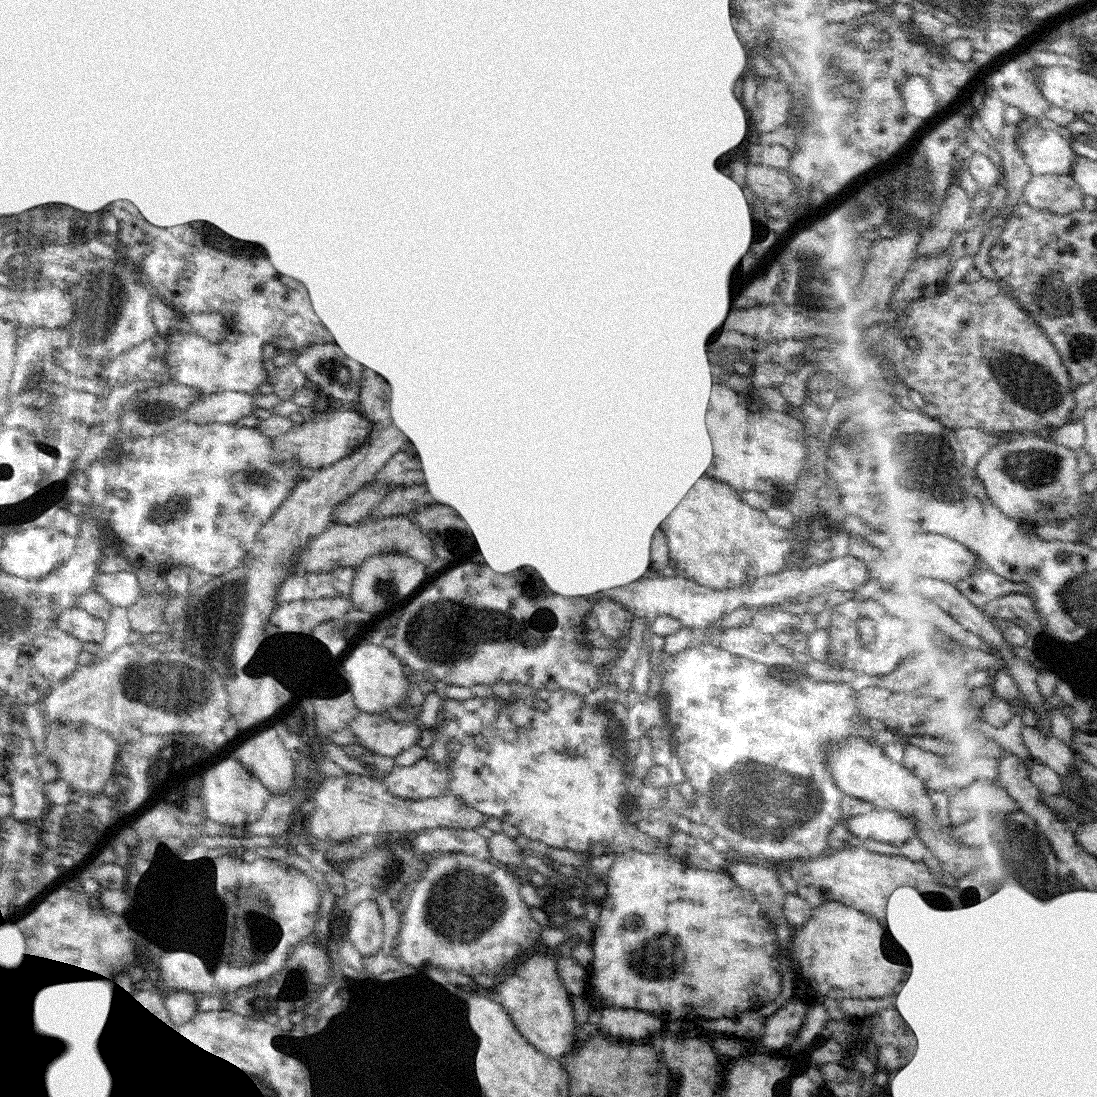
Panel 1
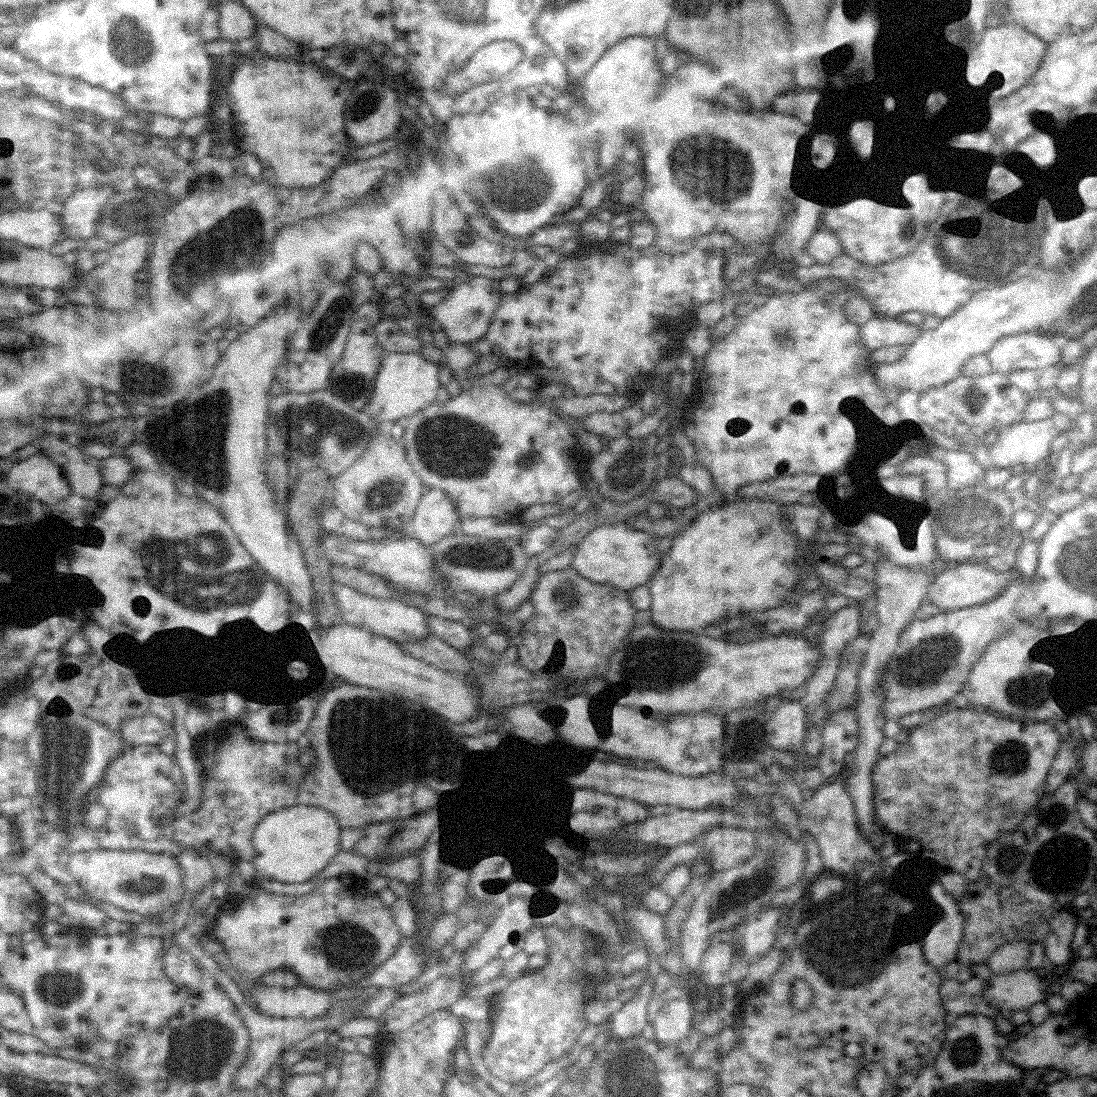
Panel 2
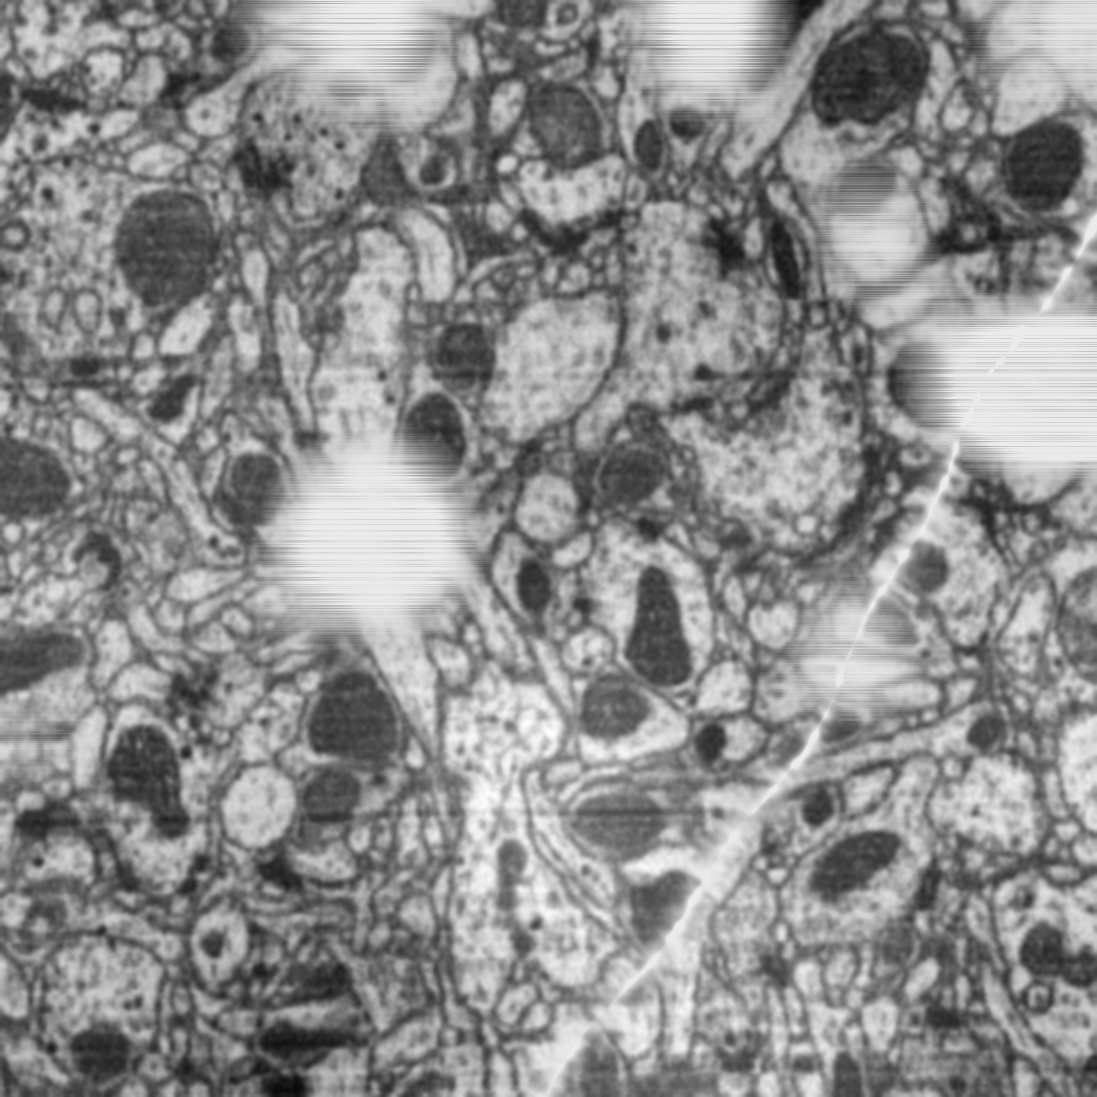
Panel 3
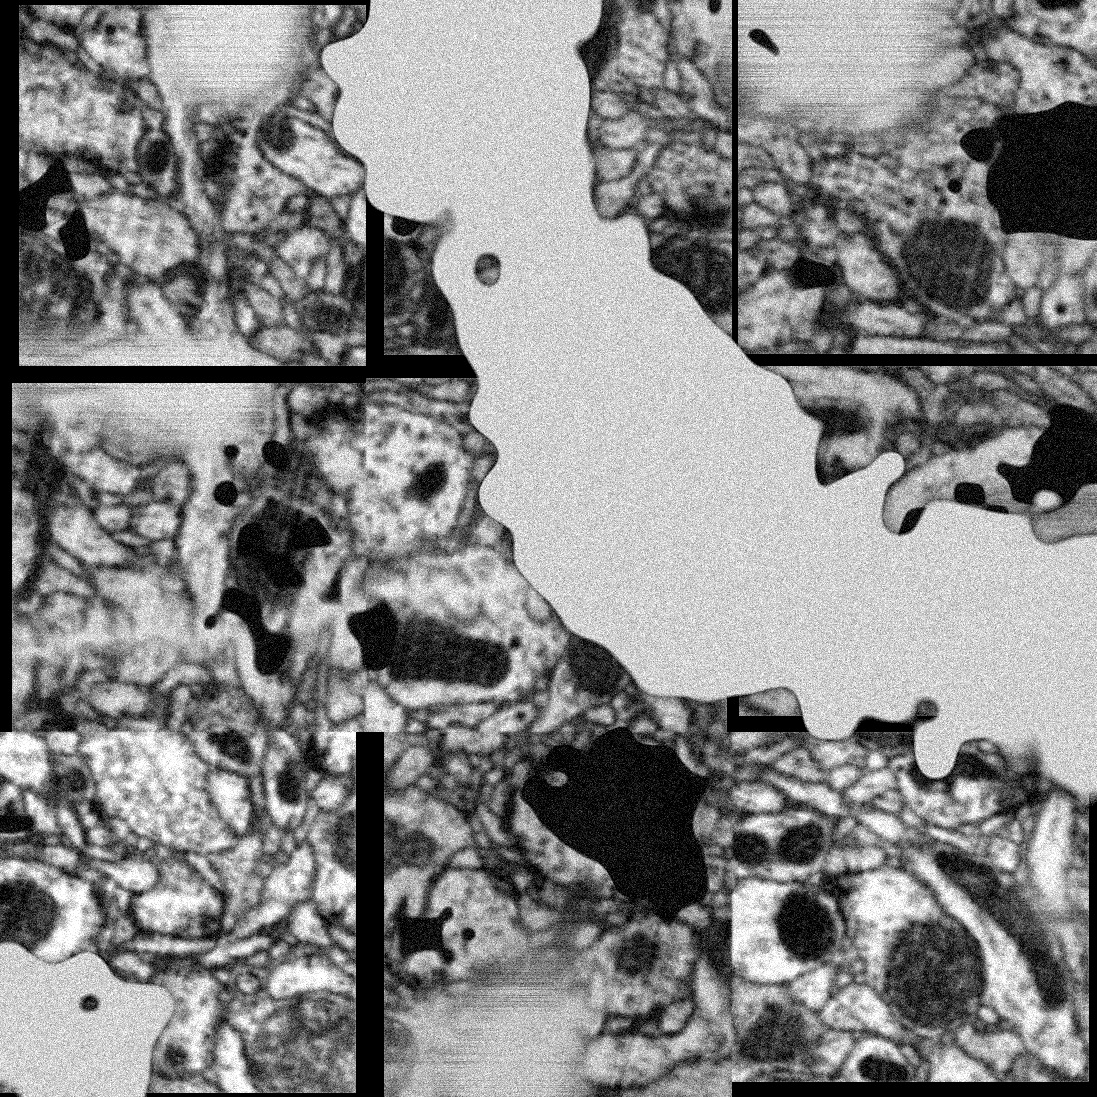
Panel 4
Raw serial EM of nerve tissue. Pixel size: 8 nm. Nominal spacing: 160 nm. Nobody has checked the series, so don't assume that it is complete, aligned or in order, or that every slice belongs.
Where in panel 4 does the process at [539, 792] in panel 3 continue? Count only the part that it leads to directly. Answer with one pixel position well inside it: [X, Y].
[202, 548]

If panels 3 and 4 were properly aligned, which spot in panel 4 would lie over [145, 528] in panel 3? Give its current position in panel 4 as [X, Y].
[689, 160]

